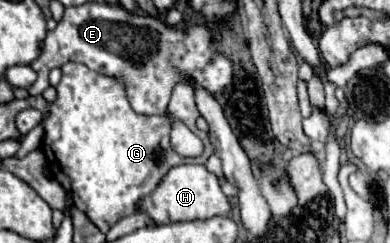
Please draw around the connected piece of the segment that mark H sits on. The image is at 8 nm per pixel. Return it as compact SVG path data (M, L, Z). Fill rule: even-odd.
M181 164L171 168L157 188L139 200L137 212L145 212L153 224L175 224L175 222L193 222L193 220L209 220L213 216L227 216L231 212L229 198L223 194L217 176L211 174L205 166L199 164Z

